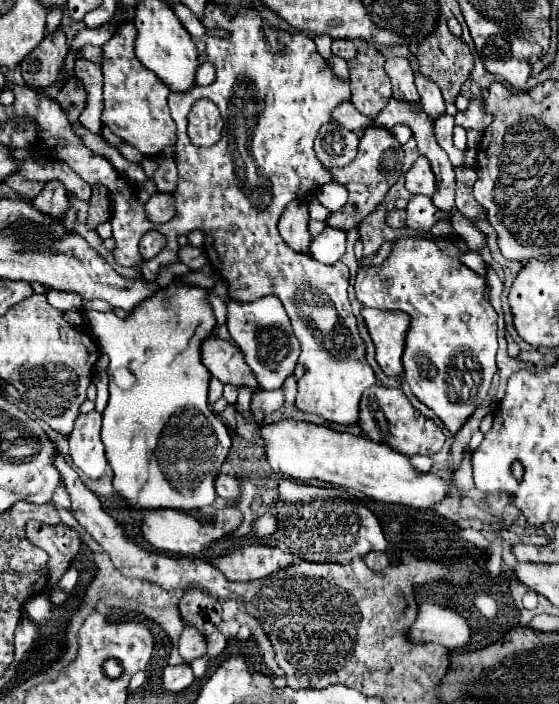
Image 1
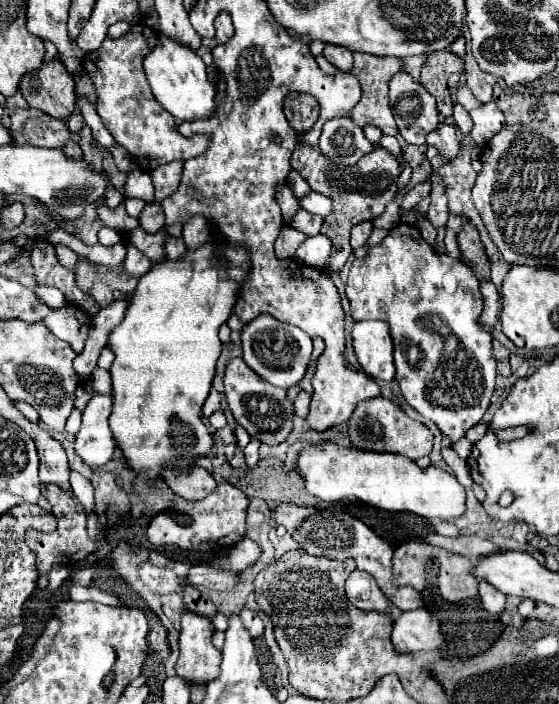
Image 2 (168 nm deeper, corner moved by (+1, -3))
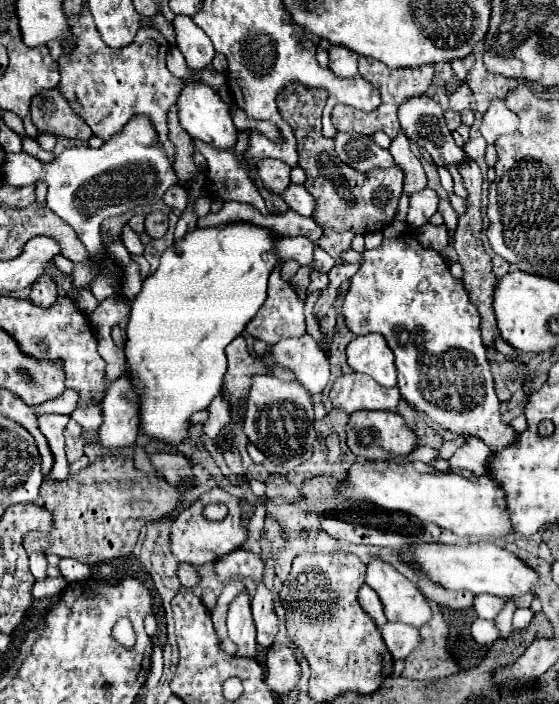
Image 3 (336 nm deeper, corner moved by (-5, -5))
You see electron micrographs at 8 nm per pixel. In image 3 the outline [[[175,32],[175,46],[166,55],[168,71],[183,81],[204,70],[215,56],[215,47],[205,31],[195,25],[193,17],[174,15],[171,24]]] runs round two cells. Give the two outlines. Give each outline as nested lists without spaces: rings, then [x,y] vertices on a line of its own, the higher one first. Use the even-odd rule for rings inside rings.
[[[174,15],[171,24],[175,32],[175,46],[181,51],[188,68],[199,72],[207,68],[215,56],[215,47],[205,31],[195,25],[193,17]]]
[[[171,46],[166,55],[166,66],[168,71],[183,81],[187,81],[189,76],[195,75],[196,71],[188,68],[186,59],[176,46]]]

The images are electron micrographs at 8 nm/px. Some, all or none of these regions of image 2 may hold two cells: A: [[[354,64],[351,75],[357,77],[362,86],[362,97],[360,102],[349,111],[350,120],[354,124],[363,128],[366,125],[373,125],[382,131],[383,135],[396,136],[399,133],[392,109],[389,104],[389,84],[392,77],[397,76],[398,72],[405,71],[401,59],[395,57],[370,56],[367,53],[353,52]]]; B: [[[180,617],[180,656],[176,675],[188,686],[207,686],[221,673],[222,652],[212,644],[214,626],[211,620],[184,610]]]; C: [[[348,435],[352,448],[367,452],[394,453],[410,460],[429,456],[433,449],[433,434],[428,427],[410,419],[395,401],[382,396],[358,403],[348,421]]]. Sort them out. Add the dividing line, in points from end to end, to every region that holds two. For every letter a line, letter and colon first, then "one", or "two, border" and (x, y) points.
A: one
B: one
C: one

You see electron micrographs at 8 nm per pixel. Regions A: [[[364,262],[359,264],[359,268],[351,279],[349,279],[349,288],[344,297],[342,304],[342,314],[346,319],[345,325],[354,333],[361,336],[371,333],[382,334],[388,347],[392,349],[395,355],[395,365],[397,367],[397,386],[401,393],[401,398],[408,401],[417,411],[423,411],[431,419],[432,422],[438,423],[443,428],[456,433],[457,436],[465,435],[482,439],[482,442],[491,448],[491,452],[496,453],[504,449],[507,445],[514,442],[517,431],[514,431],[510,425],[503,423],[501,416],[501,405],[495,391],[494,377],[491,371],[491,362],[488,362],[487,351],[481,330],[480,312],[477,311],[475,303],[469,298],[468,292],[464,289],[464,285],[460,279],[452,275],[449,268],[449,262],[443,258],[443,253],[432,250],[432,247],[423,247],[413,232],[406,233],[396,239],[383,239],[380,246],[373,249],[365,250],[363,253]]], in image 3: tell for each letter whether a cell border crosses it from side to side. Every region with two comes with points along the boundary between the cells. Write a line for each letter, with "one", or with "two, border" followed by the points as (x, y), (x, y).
A: one

